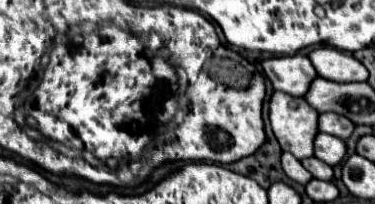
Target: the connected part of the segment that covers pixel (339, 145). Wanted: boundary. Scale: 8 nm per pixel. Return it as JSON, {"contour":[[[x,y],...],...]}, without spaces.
{"contour":[[[318,133],[316,143],[314,143],[314,155],[328,163],[328,165],[338,165],[342,161],[342,157],[346,155],[346,143],[338,137],[332,137],[328,133]]]}

